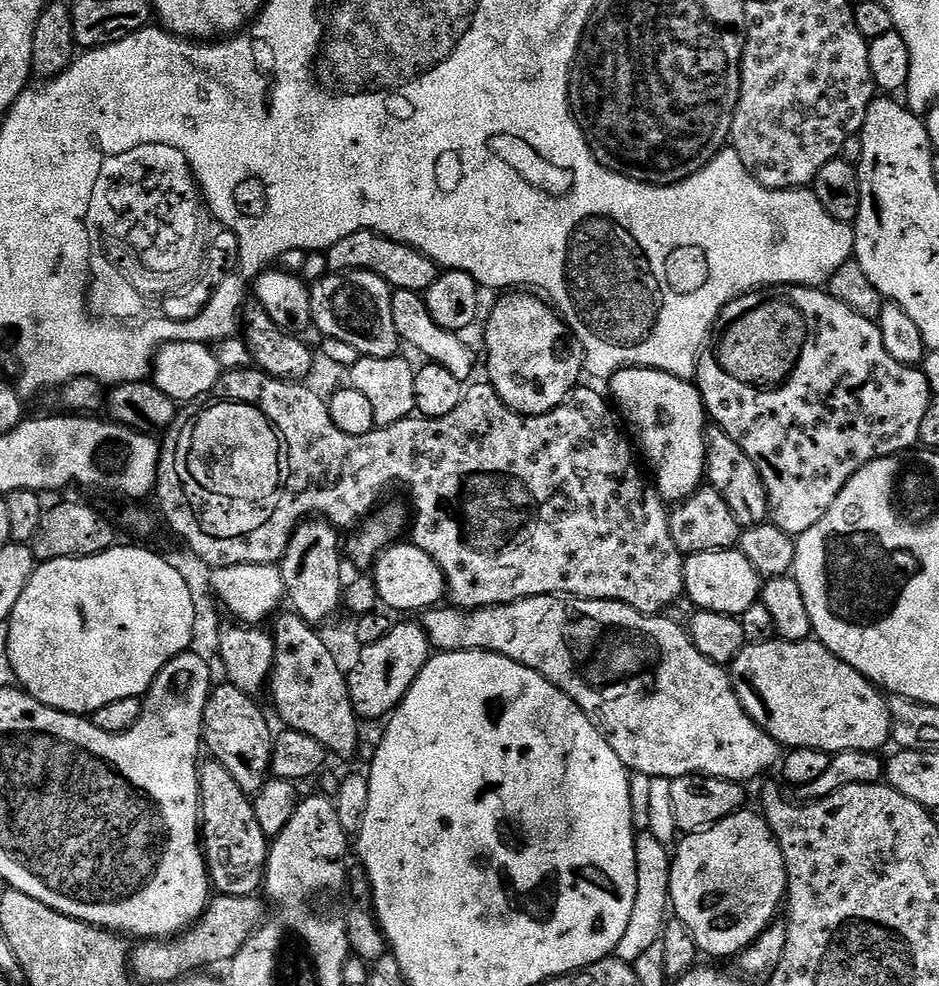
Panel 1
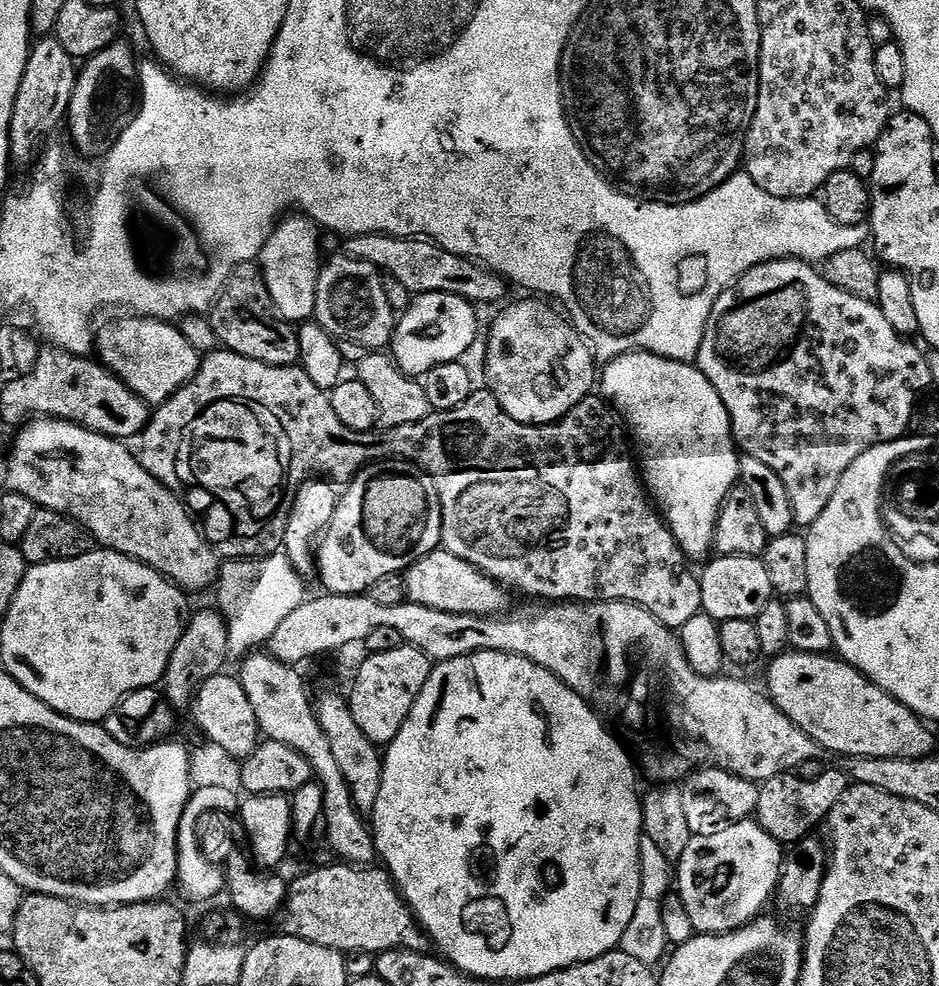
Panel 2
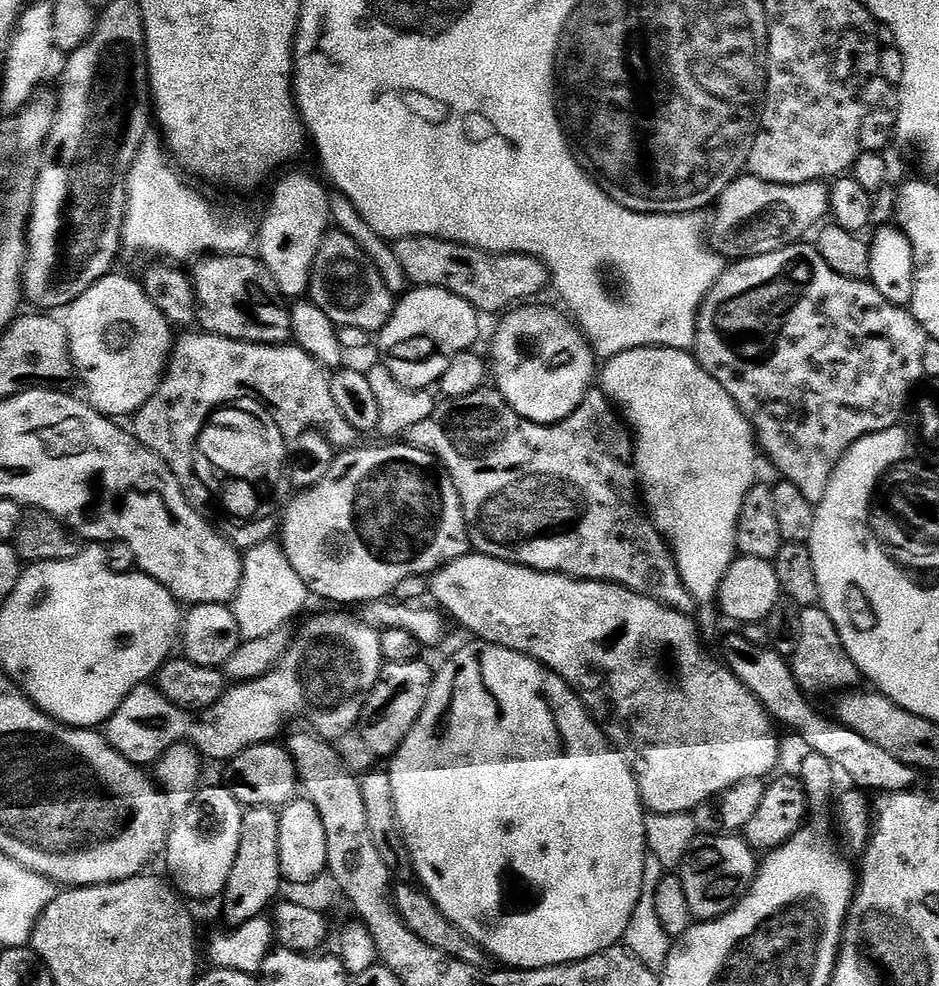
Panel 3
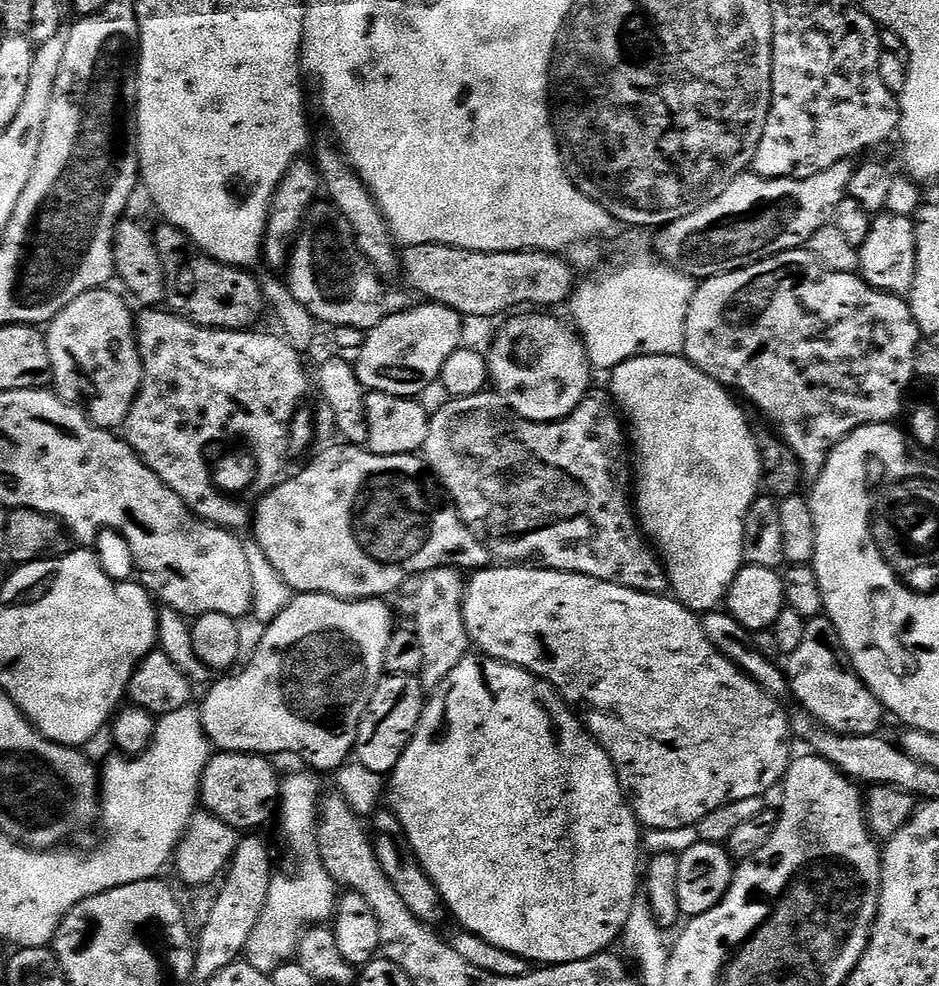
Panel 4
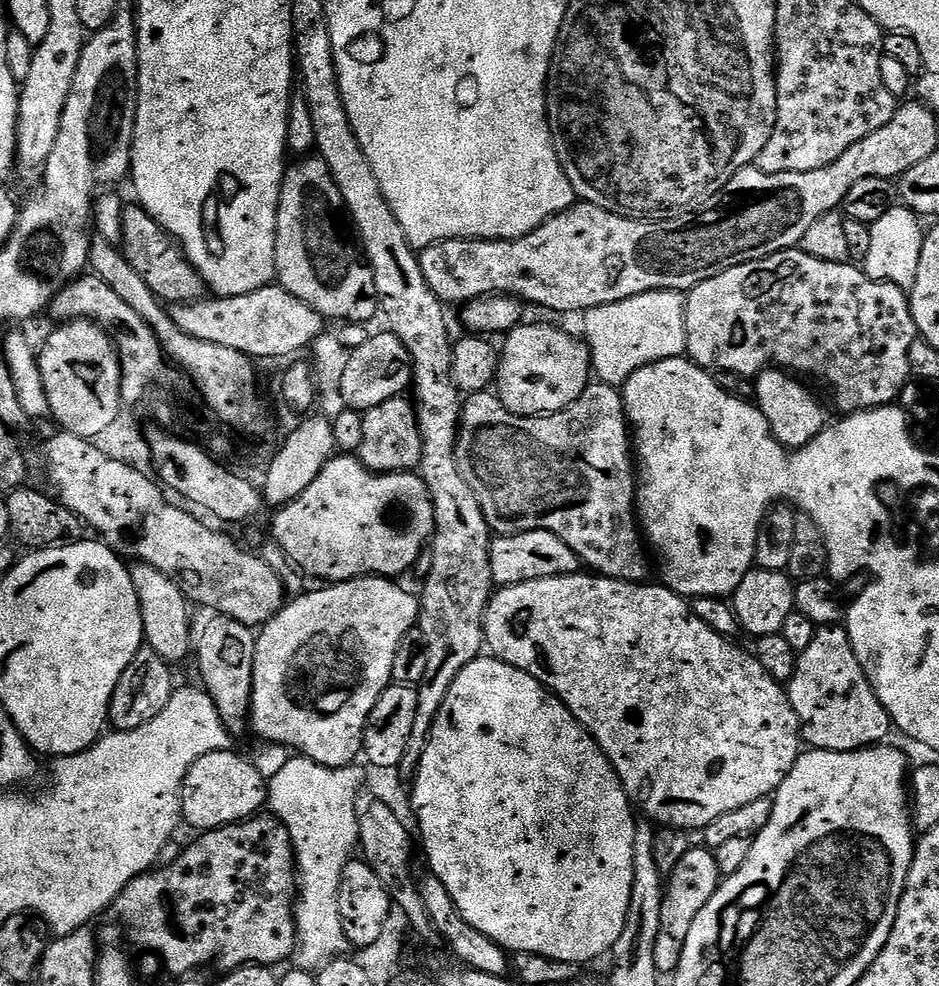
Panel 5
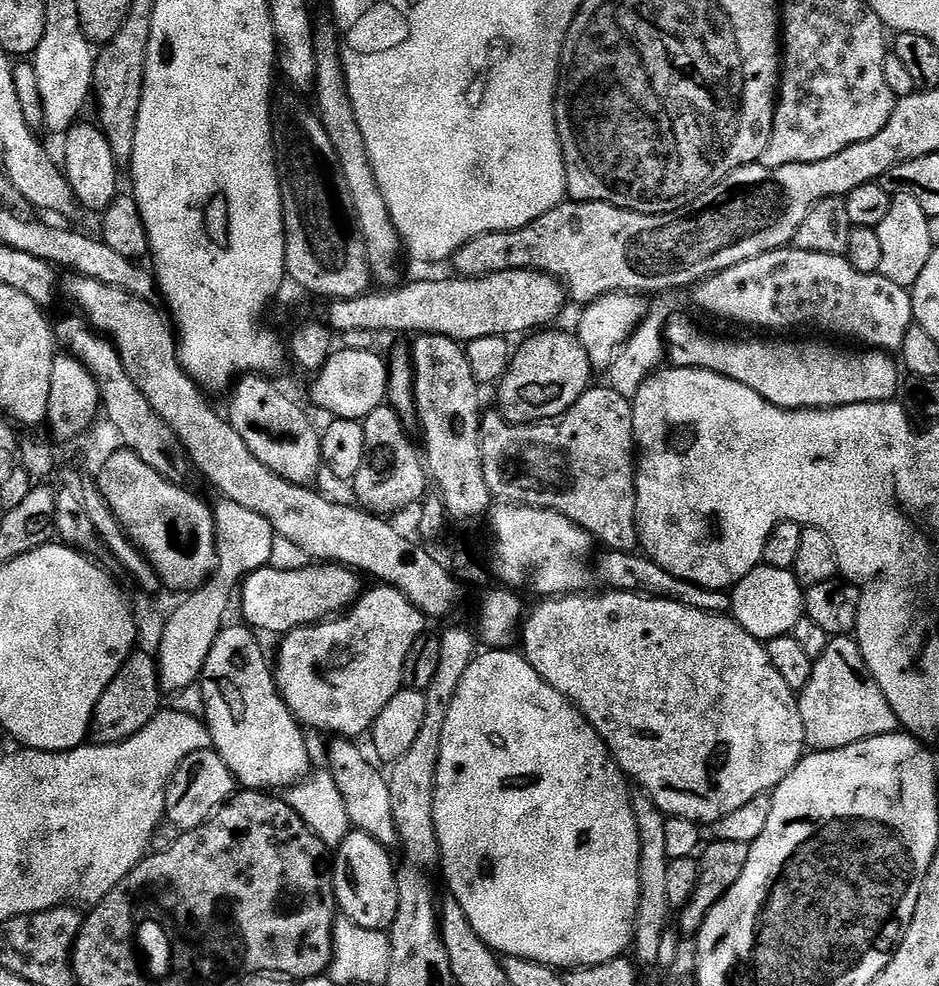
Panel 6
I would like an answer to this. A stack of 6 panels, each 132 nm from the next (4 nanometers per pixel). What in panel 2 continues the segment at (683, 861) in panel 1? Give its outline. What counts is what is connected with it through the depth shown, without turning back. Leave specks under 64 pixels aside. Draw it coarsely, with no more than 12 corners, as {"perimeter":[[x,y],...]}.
{"perimeter":[[752,820],[693,836],[674,880],[697,933],[736,932],[777,891]]}

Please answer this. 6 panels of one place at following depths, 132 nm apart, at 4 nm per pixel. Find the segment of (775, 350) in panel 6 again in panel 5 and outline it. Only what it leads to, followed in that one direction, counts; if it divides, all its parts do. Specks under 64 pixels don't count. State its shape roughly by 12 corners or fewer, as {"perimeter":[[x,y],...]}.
{"perimeter":[[785,369],[754,380],[774,438],[804,448],[830,423],[823,402]]}

